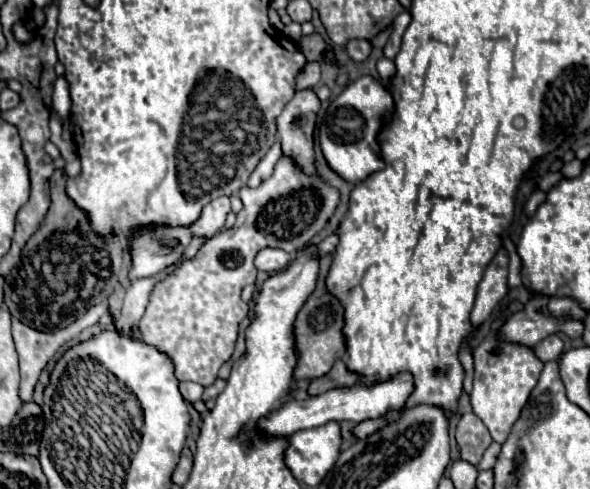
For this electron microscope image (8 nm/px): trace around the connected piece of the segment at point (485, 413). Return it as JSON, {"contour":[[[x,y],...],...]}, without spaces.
{"contour":[[[502,321],[490,323],[490,333],[484,341],[474,349],[474,389],[470,393],[470,405],[474,415],[488,427],[492,441],[504,443],[510,435],[512,425],[520,417],[524,403],[528,401],[530,391],[534,389],[544,363],[536,359],[530,347],[520,347],[516,343],[504,343],[496,339],[496,331],[500,329]]]}

